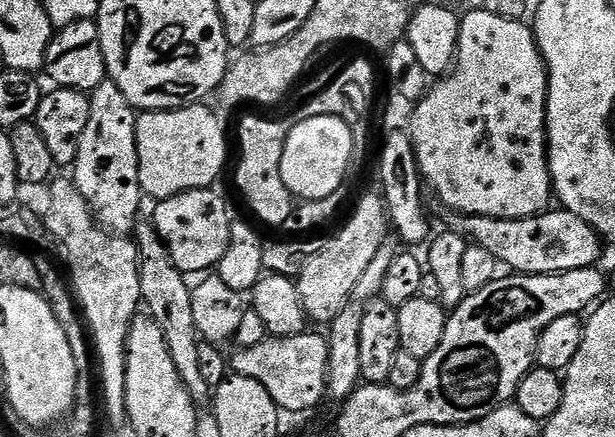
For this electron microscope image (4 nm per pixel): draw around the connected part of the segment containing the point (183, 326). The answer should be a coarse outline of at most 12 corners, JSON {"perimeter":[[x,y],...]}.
{"perimeter":[[137,222],[140,297],[197,405],[210,389],[192,287],[151,222]]}

